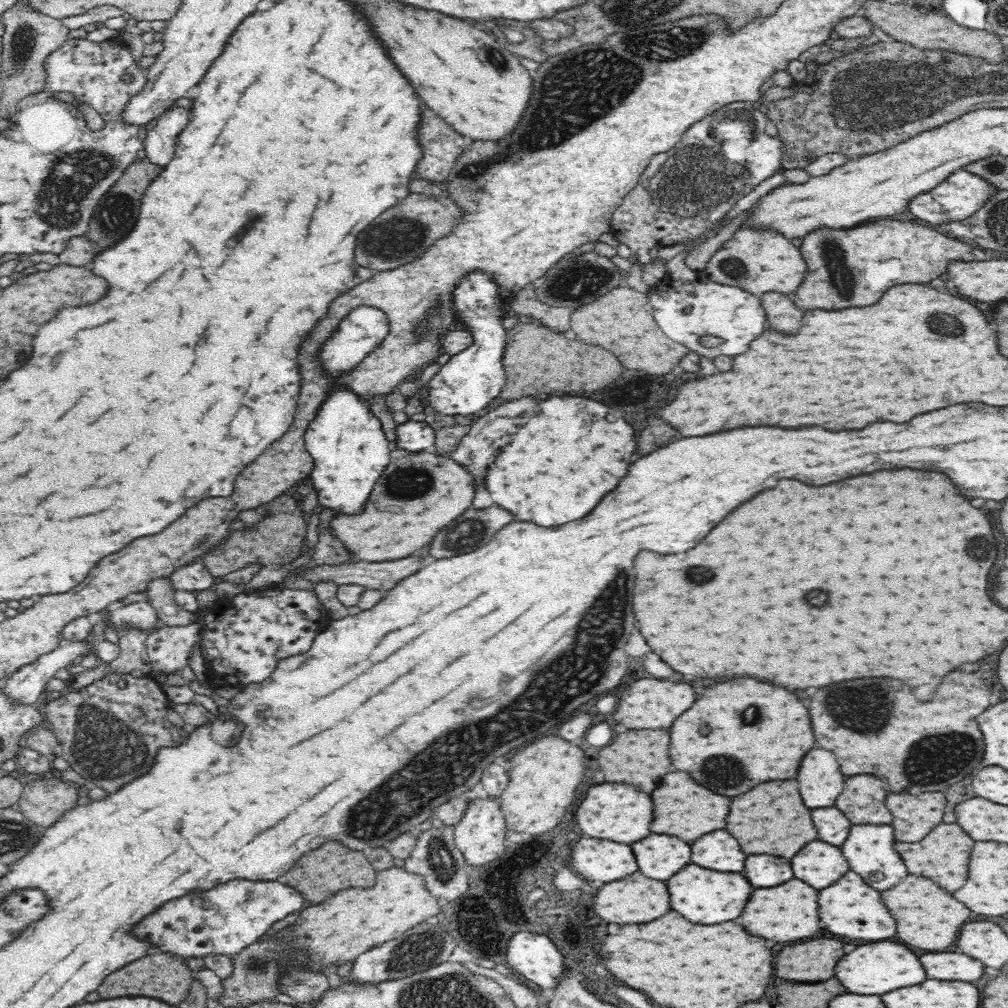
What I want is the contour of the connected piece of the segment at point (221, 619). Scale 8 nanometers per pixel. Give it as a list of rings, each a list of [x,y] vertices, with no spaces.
[[[282,583],[272,584],[256,592],[242,592],[232,598],[218,598],[212,606],[206,608],[200,620],[204,634],[198,647],[210,674],[209,686],[212,688],[230,686],[241,690],[252,684],[268,681],[280,660],[308,652],[312,648],[316,635],[328,628],[331,621],[329,612],[318,600],[314,590],[291,590],[283,587]]]

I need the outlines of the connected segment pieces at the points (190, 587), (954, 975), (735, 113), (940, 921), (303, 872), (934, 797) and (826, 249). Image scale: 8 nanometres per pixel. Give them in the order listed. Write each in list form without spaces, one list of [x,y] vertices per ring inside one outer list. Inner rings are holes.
[[[198,560],[172,571],[167,579],[175,591],[201,591],[214,584],[212,573]]]
[[[930,952],[920,956],[920,962],[928,978],[962,980],[962,982],[978,980],[982,976],[984,966],[966,954],[954,954],[954,952]]]
[[[750,101],[724,105],[692,124],[668,152],[652,157],[637,186],[613,212],[611,233],[630,248],[639,264],[652,260],[648,251],[653,247],[672,246],[699,238],[721,220],[740,198],[750,194],[758,184],[783,169],[781,162],[785,153],[784,141],[778,139],[775,143],[766,135],[765,124],[765,113],[754,109]]]
[[[906,876],[904,880],[900,880],[900,884],[896,884],[896,888],[890,888],[888,892],[880,892],[884,906],[890,910],[892,918],[898,922],[898,932],[896,938],[904,944],[910,944],[914,948],[920,950],[942,950],[948,948],[950,942],[956,940],[960,926],[970,918],[968,916],[968,908],[964,908],[964,904],[960,904],[952,894],[944,892],[942,888],[938,888],[932,880],[924,878],[924,876]]]
[[[328,842],[328,844],[320,846],[318,850],[304,854],[286,876],[278,878],[278,882],[296,888],[304,896],[304,900],[320,904],[326,898],[330,899],[333,895],[345,889],[373,888],[377,882],[377,871],[370,864],[371,862],[364,858],[362,852],[350,852],[336,842]],[[314,856],[318,856],[318,858],[314,860]]]
[[[924,792],[920,796],[912,794],[888,794],[886,806],[890,808],[894,822],[896,842],[916,842],[922,840],[936,824],[942,822],[944,796],[940,792]]]
[[[880,219],[850,228],[850,230],[820,230],[812,232],[812,236],[804,238],[800,249],[806,263],[808,272],[804,284],[796,290],[792,300],[802,310],[842,310],[842,308],[864,308],[874,306],[880,298],[898,284],[925,284],[948,272],[950,262],[970,262],[973,260],[972,245],[965,241],[948,237],[932,227],[915,224],[912,221]]]

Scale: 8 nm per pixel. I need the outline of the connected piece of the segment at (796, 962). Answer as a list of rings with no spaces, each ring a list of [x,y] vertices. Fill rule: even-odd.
[[[814,938],[782,948],[774,960],[774,974],[782,980],[820,982],[830,980],[834,964],[844,956],[842,942],[828,938]]]

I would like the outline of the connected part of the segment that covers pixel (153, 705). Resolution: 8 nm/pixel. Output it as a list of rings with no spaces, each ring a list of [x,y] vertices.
[[[110,675],[96,680],[79,691],[65,691],[58,699],[45,704],[46,726],[56,735],[59,755],[80,776],[109,794],[148,774],[156,764],[160,748],[176,748],[182,744],[179,728],[168,720],[167,696],[161,683],[151,675],[135,678],[128,675]]]

